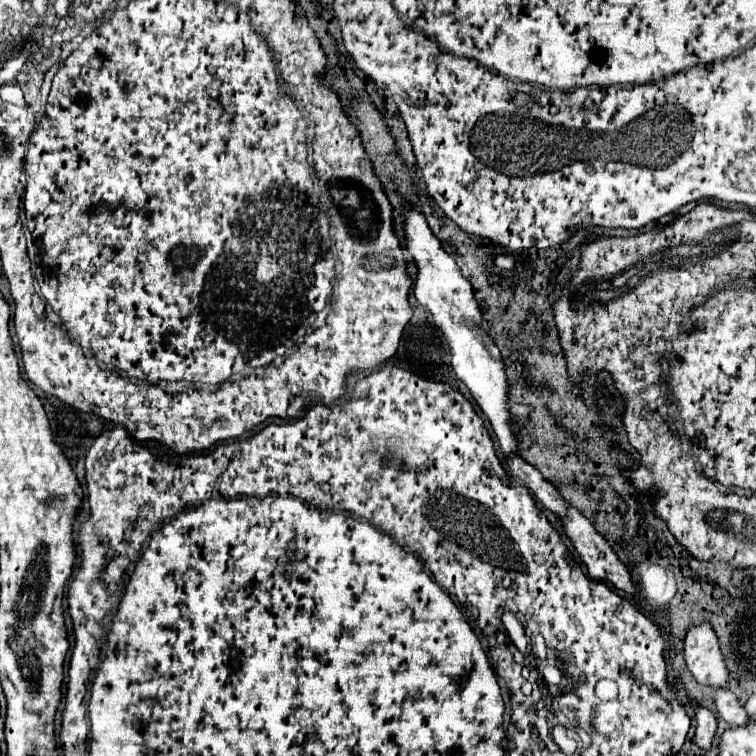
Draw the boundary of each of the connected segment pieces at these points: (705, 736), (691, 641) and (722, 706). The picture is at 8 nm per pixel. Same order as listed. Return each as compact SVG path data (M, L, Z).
M696 708L694 716L696 716L694 742L698 744L698 748L708 750L710 744L712 744L714 734L716 734L716 714L708 708Z
M708 622L692 624L686 630L684 660L698 684L726 686L726 664L718 646L718 638Z
M714 688L714 704L718 710L718 716L724 718L730 726L738 726L746 722L746 712L738 704L738 698L728 688Z

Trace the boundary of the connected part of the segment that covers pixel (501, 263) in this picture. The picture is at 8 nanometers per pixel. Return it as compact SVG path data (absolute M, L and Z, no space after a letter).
M498 254L498 256L494 256L494 264L496 264L500 270L510 272L510 270L514 270L514 266L516 266L516 258L514 258L512 254Z

